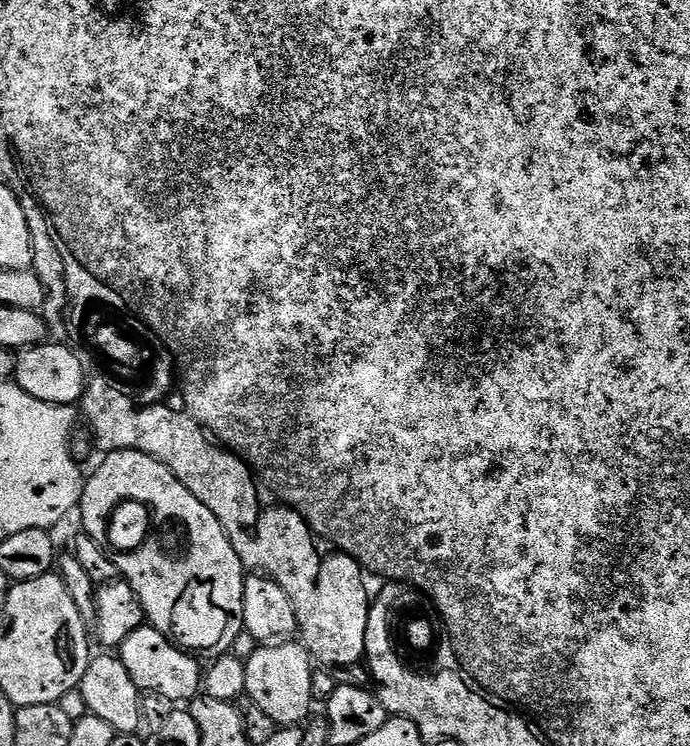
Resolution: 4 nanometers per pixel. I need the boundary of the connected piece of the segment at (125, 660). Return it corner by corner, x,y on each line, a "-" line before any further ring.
151,626
134,630
126,642
118,650
118,659
126,666
126,674
130,674
130,682
140,689
141,693
161,696
164,700
191,701
202,688
202,664
193,653
179,648
164,635

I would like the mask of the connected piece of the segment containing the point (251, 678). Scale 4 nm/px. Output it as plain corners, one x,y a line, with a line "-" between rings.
280,642
275,646
257,647
256,653
246,662
247,699
252,700
258,706
262,706
262,710
266,710
266,714
270,714
270,718
277,726
296,726
307,721
310,716
308,711
314,707
312,699
313,661
299,643
296,643
297,645
292,643
296,642

